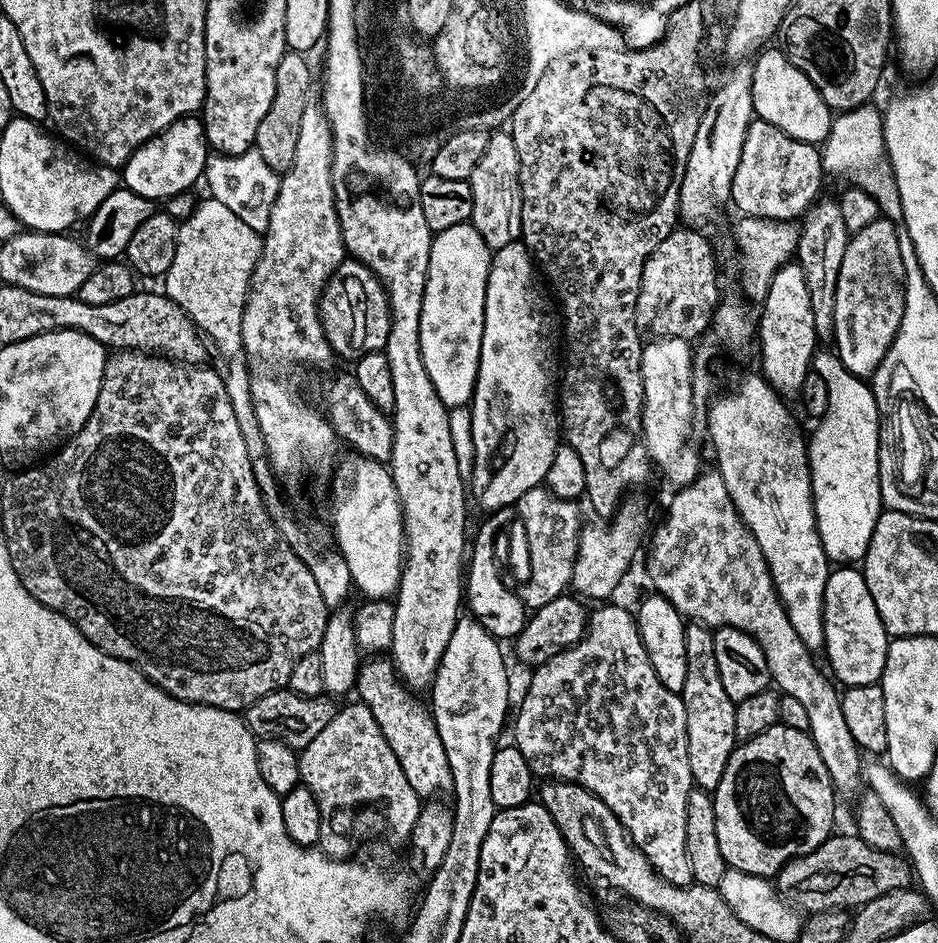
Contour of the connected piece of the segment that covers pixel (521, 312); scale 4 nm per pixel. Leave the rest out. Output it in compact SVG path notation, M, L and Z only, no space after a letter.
M516 242L516 244L504 244L499 249L498 247L492 254L492 265L490 266L490 274L488 275L488 285L486 286L486 310L484 311L484 329L482 330L482 350L480 351L480 366L478 368L478 374L476 375L476 389L472 391L472 398L470 401L470 411L472 414L472 475L470 477L470 496L477 500L484 508L508 508L511 509L515 505L517 500L522 498L522 494L526 494L526 490L531 488L538 488L544 484L546 474L550 470L550 462L554 462L554 454L556 453L556 445L561 443L562 440L562 421L558 411L558 392L554 387L554 376L552 380L552 348L548 345L548 335L552 332L552 324L548 321L548 316L544 313L544 296L540 293L540 288L536 285L536 276L538 280L538 272L534 267L534 261L532 259L532 253L524 247L523 243Z

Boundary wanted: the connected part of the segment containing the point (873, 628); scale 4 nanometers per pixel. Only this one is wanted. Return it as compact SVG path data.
M836 566L829 571L826 590L824 591L824 646L823 655L828 655L828 664L832 667L831 675L841 680L841 685L853 688L875 684L884 673L888 641L890 637L884 628L882 618L878 614L878 606L874 606L874 598L870 598L870 590L864 581L864 573L856 566Z

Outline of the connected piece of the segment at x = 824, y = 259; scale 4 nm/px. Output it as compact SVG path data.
M817 199L808 209L800 228L800 241L795 259L802 266L806 278L806 290L810 290L810 310L814 310L814 326L817 341L832 340L834 330L834 290L838 282L838 266L842 266L842 254L846 254L849 231L843 221L842 210L835 199Z

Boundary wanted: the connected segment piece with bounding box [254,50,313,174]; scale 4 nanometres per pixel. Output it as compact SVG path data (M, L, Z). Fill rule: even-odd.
M285 50L274 74L274 102L270 102L270 110L266 110L266 118L258 125L258 134L254 151L262 154L266 166L277 174L283 174L294 166L294 150L298 147L298 125L302 122L302 114L313 99L312 68L308 65L309 57L302 52Z

